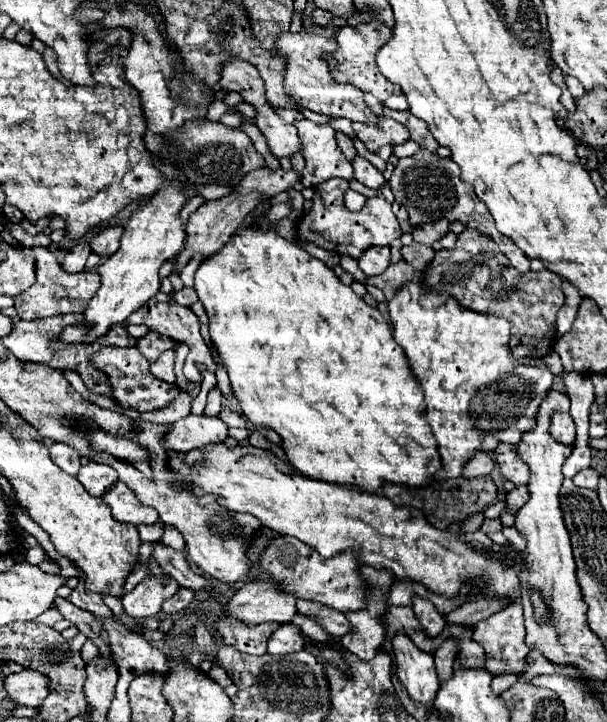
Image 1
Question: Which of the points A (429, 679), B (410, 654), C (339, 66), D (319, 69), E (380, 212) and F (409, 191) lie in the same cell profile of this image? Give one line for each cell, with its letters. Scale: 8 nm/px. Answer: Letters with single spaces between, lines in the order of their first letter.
A B
C
D
E
F

